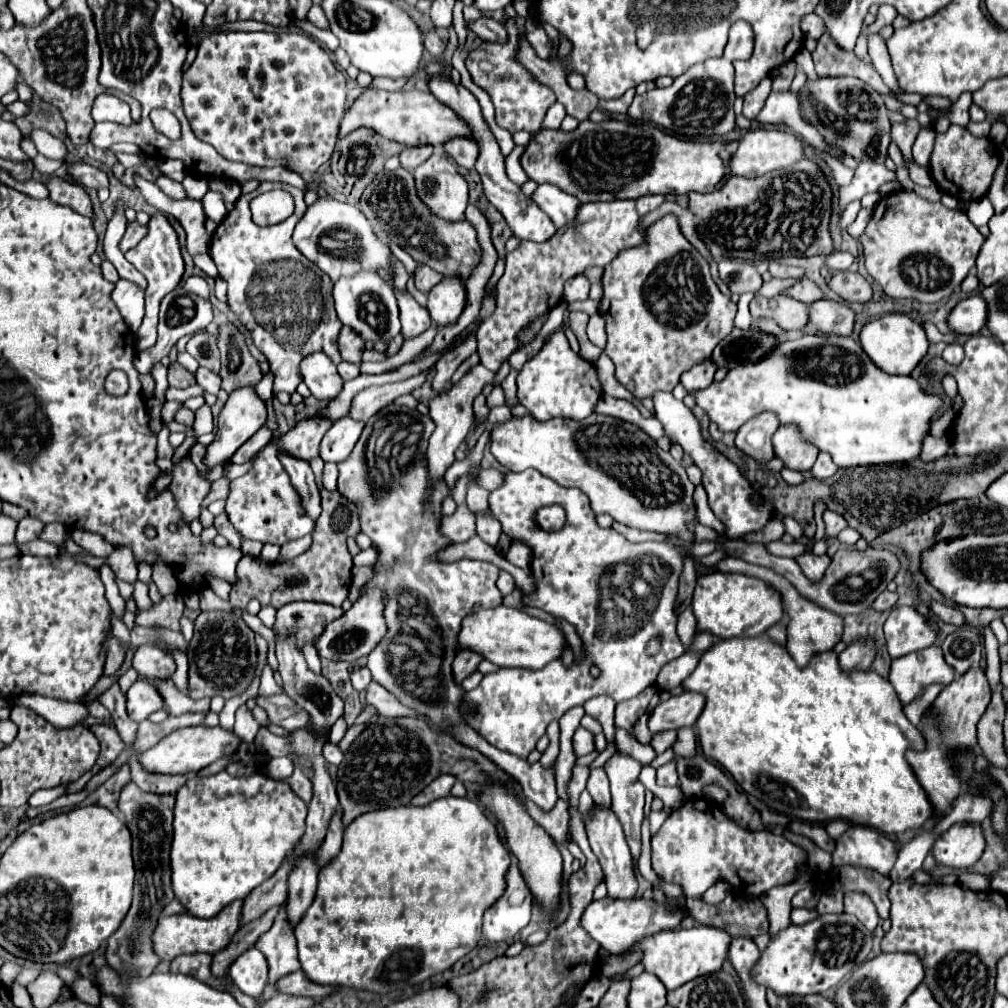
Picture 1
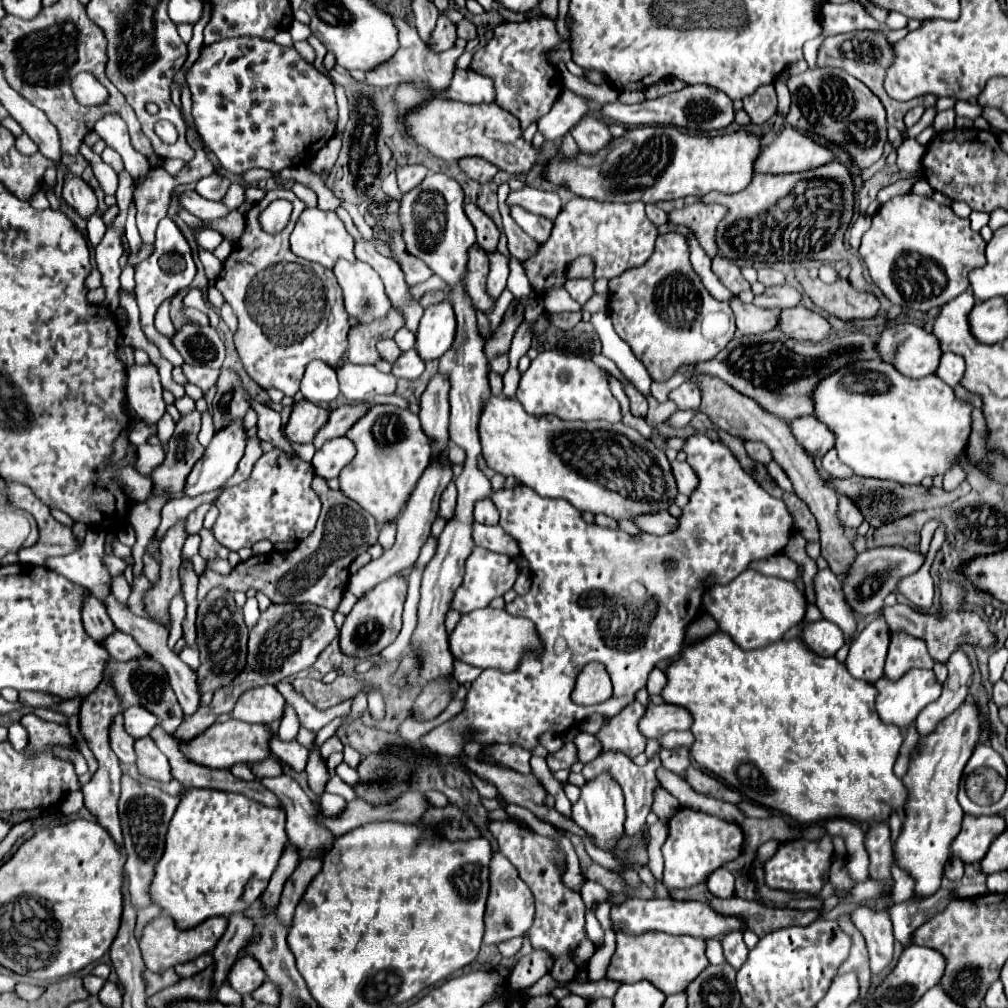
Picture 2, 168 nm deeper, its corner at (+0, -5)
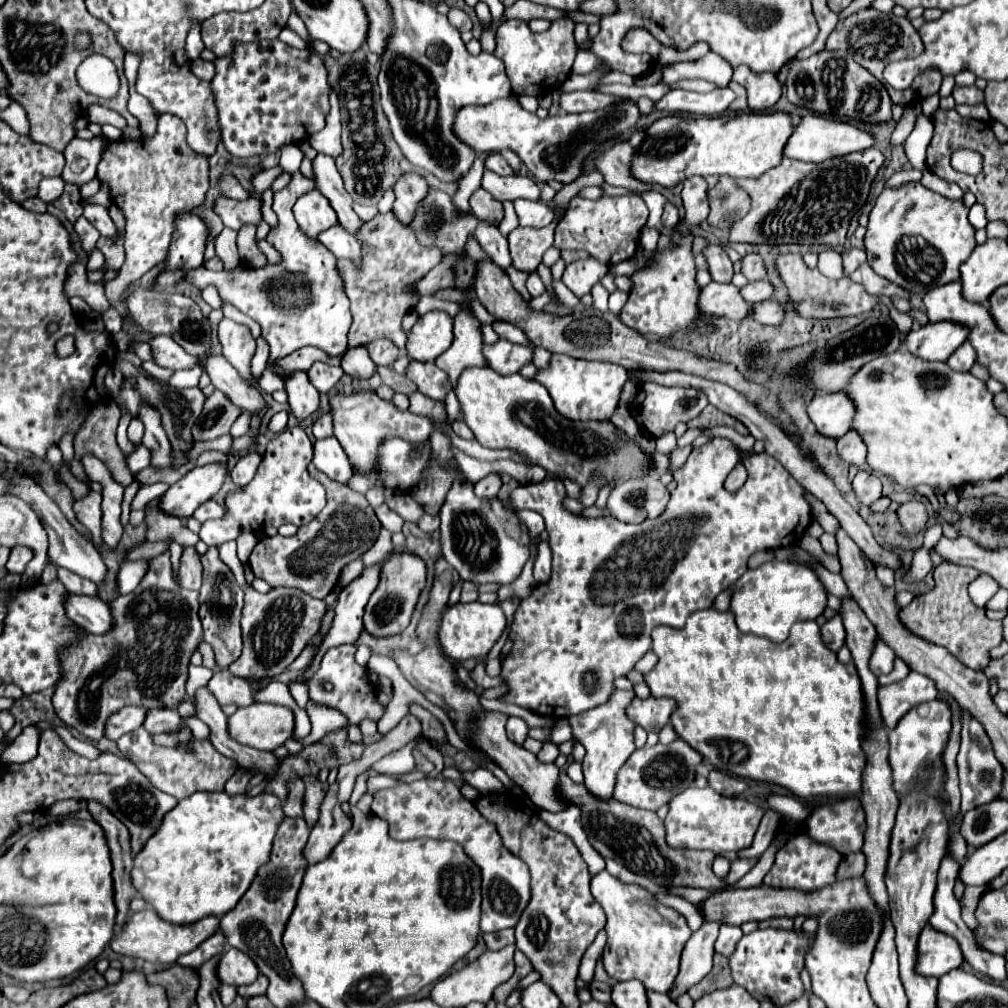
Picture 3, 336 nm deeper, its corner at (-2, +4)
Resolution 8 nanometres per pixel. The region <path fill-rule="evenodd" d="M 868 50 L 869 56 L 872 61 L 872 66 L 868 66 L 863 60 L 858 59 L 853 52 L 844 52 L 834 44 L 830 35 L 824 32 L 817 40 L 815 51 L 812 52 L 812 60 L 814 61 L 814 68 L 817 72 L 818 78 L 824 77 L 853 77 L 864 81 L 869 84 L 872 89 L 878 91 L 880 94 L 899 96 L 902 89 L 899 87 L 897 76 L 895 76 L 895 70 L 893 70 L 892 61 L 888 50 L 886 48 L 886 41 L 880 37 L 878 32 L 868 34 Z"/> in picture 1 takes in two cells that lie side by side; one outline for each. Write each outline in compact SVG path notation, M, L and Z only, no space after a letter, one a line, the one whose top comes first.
M827 32L819 37L816 47L812 52L812 60L818 78L853 77L869 84L872 89L882 95L892 94L874 67L870 67L863 60L858 59L853 52L842 51L834 44Z
M878 32L868 34L868 50L872 61L872 67L877 70L879 76L895 97L899 96L902 89L899 87L895 70L893 70L892 61L886 48L886 41L880 37Z

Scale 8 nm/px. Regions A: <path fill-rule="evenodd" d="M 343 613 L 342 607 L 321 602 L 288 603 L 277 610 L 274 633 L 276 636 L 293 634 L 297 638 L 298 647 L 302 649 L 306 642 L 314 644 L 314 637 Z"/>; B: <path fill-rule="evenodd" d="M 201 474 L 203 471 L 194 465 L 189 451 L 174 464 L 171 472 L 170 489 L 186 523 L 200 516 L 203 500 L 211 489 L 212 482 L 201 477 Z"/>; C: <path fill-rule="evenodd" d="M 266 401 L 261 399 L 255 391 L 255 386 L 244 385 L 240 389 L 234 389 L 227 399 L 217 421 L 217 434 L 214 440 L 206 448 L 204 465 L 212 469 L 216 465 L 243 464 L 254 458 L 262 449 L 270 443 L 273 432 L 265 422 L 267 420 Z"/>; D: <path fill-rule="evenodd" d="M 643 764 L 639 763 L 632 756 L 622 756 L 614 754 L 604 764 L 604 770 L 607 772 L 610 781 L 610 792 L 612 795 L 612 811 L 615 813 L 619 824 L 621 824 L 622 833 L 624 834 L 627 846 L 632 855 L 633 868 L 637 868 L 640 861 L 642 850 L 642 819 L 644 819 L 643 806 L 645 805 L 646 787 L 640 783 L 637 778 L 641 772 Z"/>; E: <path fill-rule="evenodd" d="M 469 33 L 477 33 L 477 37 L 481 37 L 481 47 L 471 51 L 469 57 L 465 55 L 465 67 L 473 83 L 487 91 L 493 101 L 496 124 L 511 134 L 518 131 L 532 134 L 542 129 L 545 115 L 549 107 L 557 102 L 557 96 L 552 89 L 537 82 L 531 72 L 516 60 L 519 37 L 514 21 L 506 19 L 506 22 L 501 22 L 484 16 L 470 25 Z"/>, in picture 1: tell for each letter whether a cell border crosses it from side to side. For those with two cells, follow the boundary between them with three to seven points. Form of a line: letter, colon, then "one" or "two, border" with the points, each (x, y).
A: one
B: one
C: two, border (264, 424), (232, 455), (229, 460), (230, 463)
D: one
E: two, border (506, 22), (507, 39), (504, 42), (481, 42)

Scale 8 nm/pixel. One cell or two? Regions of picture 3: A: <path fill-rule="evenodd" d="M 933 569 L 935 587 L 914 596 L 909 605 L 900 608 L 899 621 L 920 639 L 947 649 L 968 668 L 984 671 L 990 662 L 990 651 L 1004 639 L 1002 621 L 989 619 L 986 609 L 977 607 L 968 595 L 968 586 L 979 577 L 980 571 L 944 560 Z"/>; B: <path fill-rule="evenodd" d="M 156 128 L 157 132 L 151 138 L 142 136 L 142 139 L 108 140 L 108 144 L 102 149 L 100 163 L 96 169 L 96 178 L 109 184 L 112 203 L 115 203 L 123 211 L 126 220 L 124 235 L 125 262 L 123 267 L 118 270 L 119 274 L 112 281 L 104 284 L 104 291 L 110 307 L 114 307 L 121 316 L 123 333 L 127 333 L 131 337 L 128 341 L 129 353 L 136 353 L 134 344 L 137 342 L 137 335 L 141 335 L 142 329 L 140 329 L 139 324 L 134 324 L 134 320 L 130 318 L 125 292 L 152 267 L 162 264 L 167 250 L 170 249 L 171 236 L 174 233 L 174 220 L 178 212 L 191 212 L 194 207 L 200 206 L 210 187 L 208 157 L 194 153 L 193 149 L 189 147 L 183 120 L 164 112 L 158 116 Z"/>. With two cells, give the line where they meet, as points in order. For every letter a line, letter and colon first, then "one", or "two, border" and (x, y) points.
A: one
B: one

